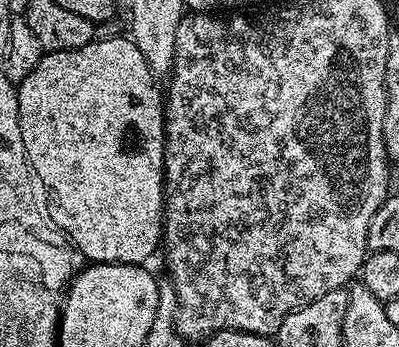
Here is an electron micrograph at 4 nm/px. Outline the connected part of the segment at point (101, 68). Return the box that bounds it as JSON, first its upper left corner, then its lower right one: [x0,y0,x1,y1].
[16,35,164,265]

